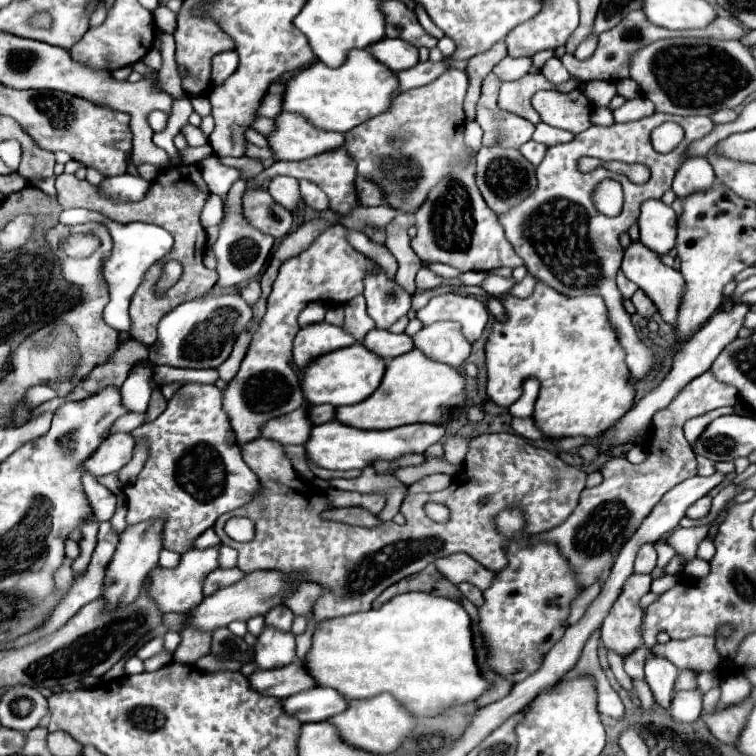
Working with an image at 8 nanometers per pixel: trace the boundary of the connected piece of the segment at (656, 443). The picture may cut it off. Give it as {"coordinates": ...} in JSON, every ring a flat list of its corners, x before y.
{"coordinates":[[710,370,694,378,668,408,652,418,652,442,648,446,648,458,642,464,630,464,626,458,608,458,602,468,602,484,596,488,586,488,580,494,576,510,560,526,534,536,532,544,556,544,576,574,580,588,588,588,594,582,604,582,610,576,610,568,622,544,626,544,626,540,640,528,642,520,652,512,658,500,676,484,698,474,696,456,684,438,684,422,720,406,736,406,738,402,738,390,730,384,718,382]]}

